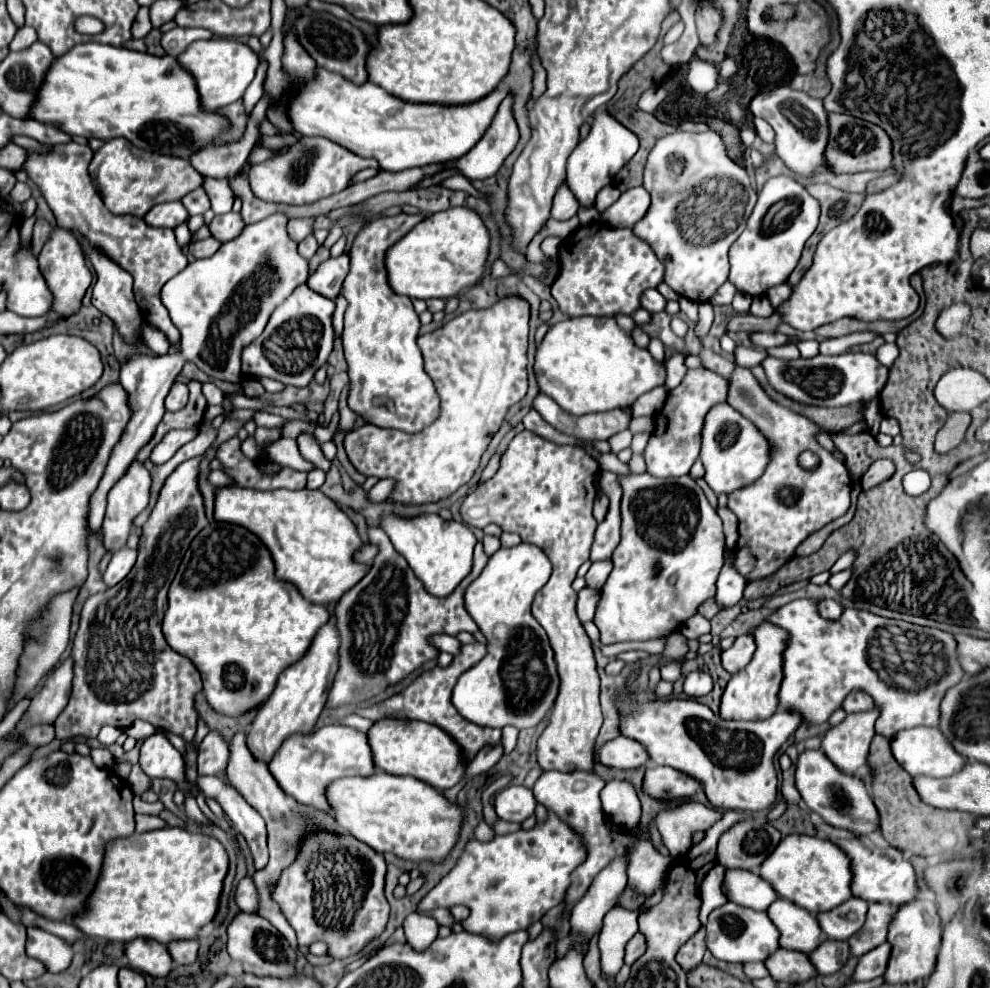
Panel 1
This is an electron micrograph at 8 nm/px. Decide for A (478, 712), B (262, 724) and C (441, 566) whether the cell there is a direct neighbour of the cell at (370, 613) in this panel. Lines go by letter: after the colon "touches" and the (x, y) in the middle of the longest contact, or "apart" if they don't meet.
A: touches (472, 618)
B: touches (338, 653)
C: touches (412, 569)

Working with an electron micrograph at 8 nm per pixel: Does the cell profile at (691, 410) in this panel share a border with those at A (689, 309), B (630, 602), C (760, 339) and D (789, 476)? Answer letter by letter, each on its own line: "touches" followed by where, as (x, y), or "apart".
A: apart
B: touches (666, 477)
C: apart
D: touches (727, 390)

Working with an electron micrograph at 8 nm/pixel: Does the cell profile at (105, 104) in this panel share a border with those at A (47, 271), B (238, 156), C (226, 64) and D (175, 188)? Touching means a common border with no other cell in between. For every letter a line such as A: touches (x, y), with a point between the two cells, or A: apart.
A: apart
B: touches (200, 149)
C: touches (195, 86)
D: touches (145, 150)

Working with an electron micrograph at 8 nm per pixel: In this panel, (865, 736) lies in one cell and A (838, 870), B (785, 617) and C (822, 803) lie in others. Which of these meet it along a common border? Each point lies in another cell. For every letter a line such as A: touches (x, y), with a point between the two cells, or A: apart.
A: apart
B: touches (877, 718)
C: touches (836, 765)

